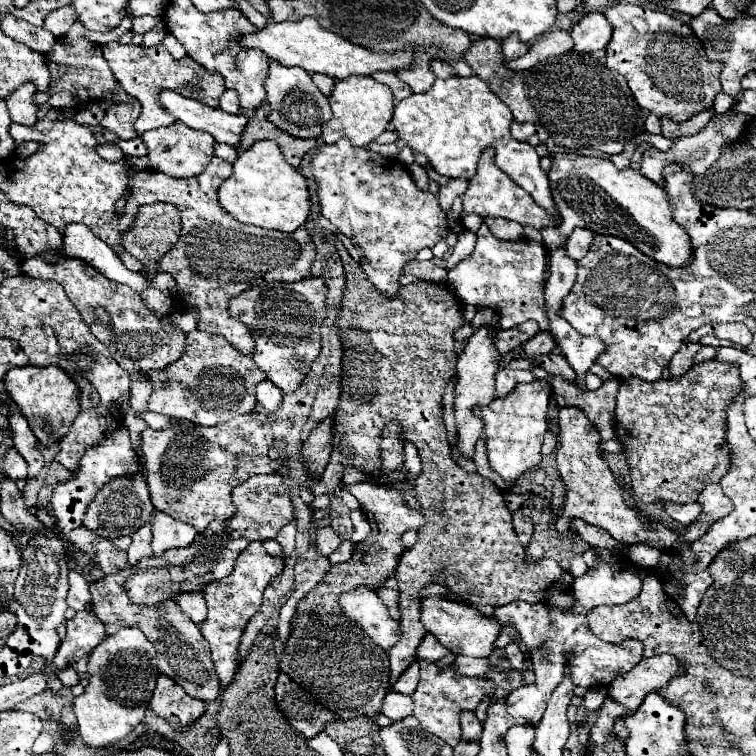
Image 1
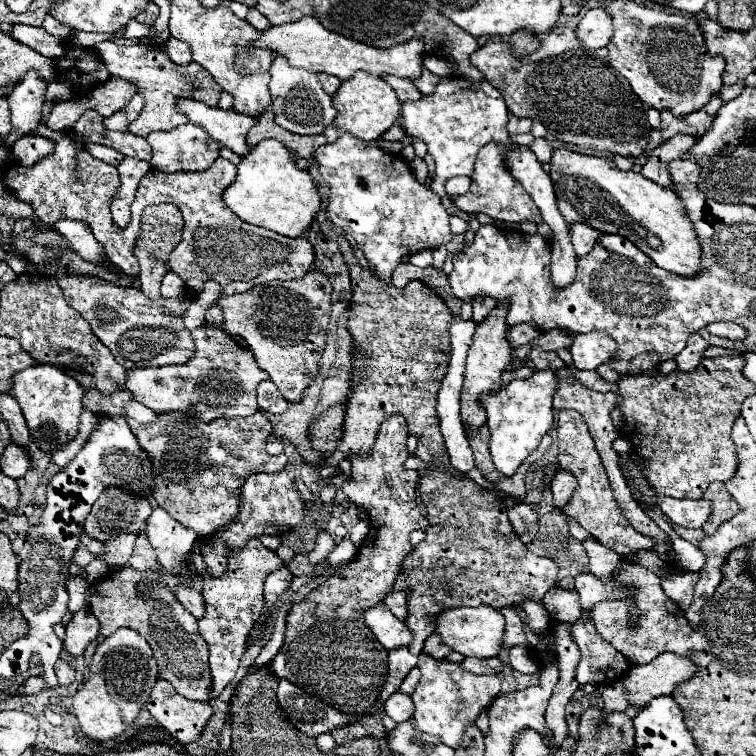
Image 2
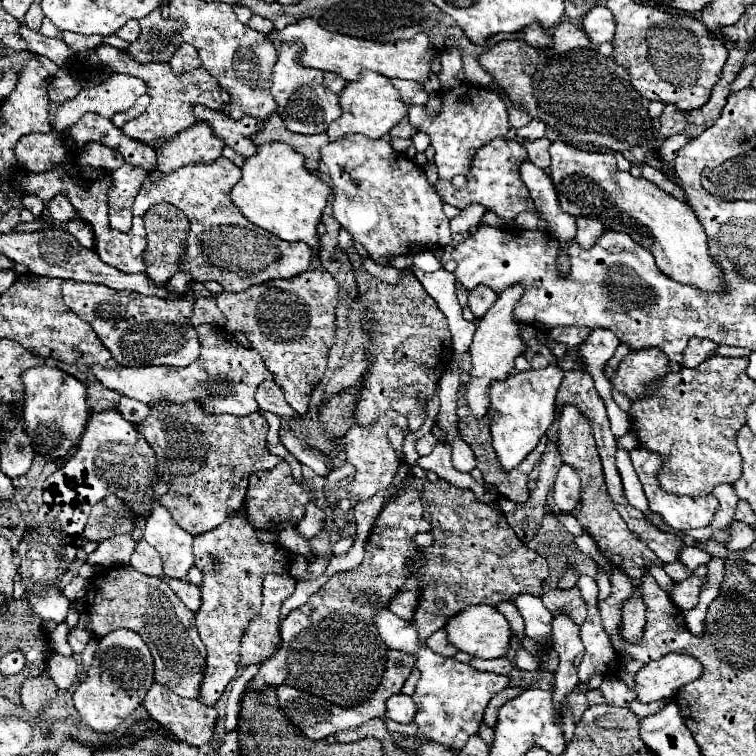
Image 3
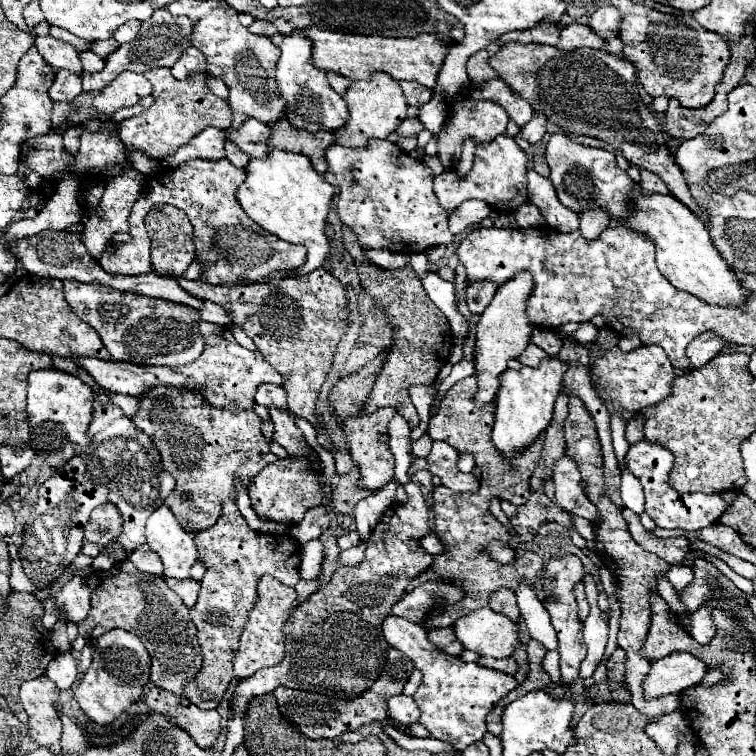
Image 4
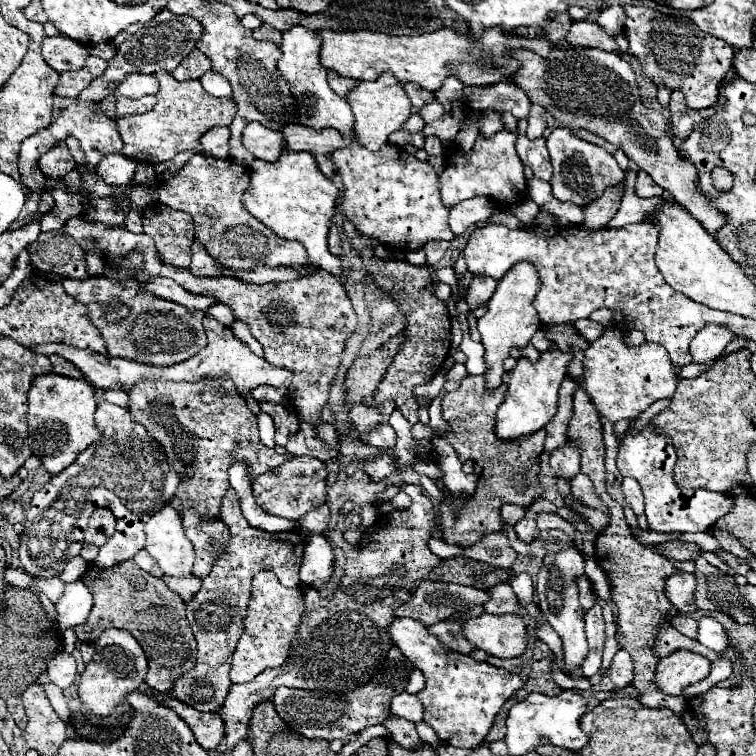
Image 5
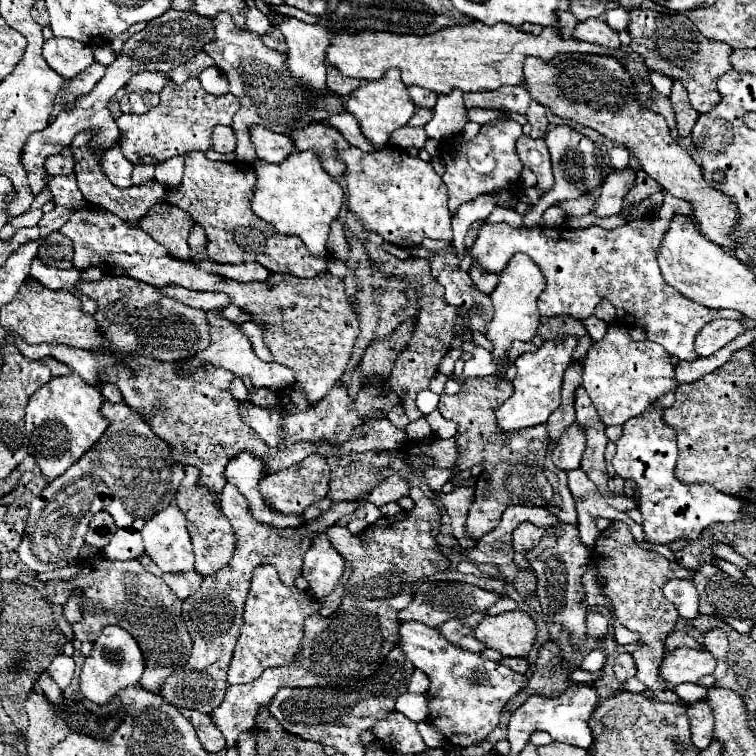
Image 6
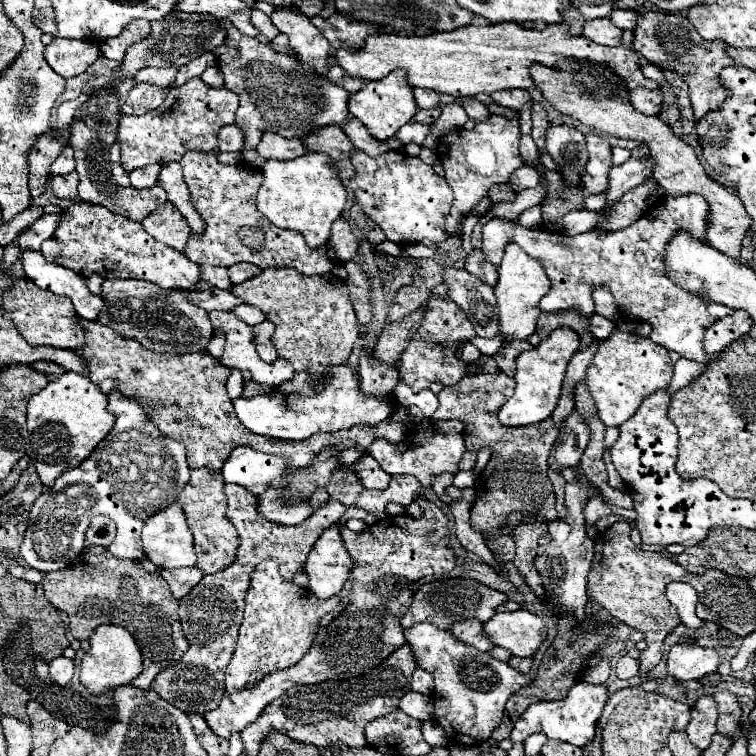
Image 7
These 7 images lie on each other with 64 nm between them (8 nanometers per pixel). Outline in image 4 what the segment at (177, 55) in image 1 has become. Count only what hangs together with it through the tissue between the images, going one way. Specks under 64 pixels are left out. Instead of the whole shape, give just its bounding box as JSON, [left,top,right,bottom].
[171,46,206,80]

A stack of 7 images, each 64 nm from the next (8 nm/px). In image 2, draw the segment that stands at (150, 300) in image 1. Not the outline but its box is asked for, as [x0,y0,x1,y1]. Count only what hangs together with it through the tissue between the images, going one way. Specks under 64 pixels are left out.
[136,204,184,300]

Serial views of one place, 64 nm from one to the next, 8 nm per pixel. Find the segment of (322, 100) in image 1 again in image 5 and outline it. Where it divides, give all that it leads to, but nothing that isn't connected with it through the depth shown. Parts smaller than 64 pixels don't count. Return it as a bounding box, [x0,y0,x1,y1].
[278,26,354,138]

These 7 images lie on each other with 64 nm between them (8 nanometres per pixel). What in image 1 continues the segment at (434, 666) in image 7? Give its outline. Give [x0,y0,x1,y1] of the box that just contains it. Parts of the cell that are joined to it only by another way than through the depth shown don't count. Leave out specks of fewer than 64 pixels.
[340,588,496,746]

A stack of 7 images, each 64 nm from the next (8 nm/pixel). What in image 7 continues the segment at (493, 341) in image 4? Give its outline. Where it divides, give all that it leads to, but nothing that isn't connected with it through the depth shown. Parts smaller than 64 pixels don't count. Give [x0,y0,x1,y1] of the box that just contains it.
[494,242,550,340]

